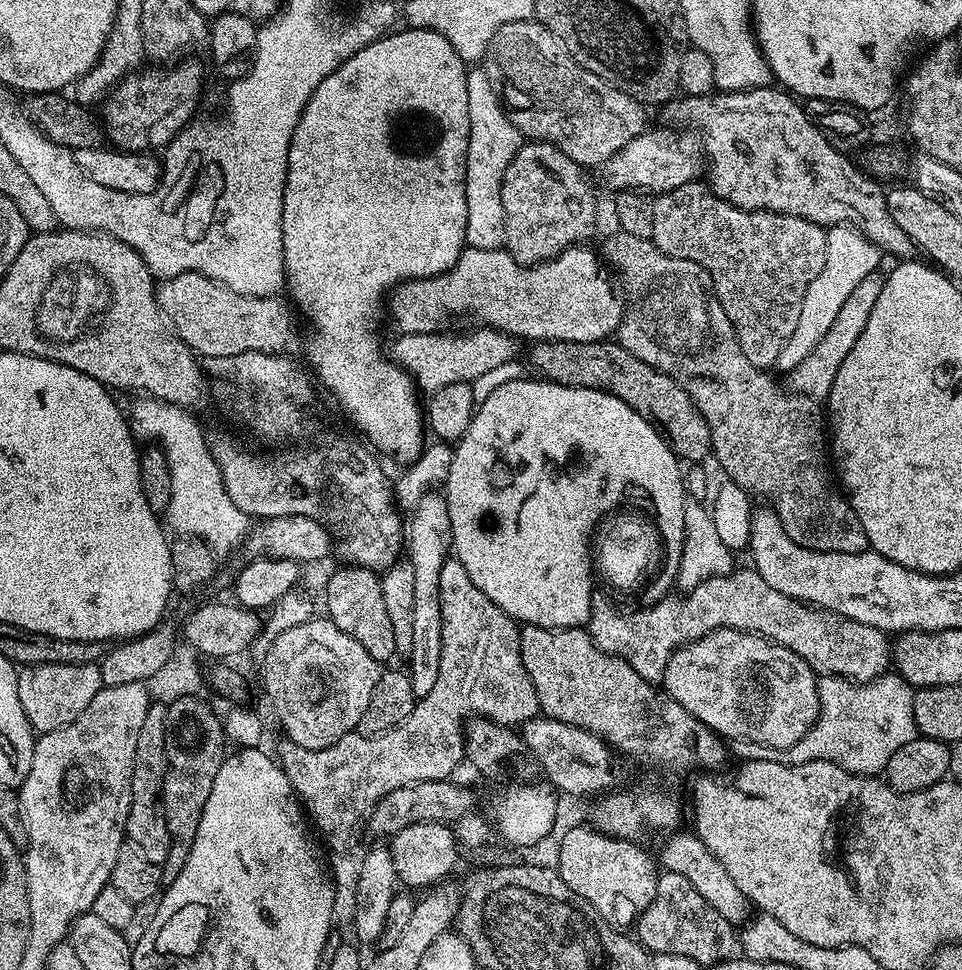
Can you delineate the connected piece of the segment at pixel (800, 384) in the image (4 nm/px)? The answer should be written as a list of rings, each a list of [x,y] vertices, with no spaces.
[[[875,272],[867,275],[866,278],[858,284],[858,287],[851,292],[850,297],[846,298],[842,309],[838,312],[834,323],[823,336],[822,340],[816,344],[814,350],[810,352],[790,373],[787,373],[787,387],[791,392],[797,392],[802,396],[809,396],[815,400],[827,399],[830,387],[834,384],[834,377],[838,366],[846,358],[852,346],[857,341],[858,334],[866,326],[869,320],[870,310],[878,300],[878,294],[881,293],[883,284],[883,275]]]

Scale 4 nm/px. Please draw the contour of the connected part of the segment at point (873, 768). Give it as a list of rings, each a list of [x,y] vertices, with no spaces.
[[[898,674],[858,684],[840,676],[820,676],[816,681],[820,713],[810,730],[794,746],[777,748],[774,759],[783,764],[805,764],[815,760],[834,762],[859,776],[879,777],[887,769],[898,746],[917,739],[914,722],[914,689]]]

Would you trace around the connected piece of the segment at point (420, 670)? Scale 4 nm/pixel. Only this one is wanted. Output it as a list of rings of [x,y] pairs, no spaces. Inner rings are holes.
[[[431,490],[425,494],[416,508],[411,509],[412,524],[406,528],[406,556],[414,570],[414,646],[409,666],[406,666],[410,686],[414,686],[417,698],[430,694],[430,690],[438,682],[438,669],[442,663],[442,606],[440,605],[440,575],[442,566],[450,559],[452,547],[452,530],[448,503],[439,491]]]

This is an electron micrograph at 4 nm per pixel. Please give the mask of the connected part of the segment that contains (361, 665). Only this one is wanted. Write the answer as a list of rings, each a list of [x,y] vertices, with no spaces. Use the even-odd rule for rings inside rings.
[[[313,618],[278,634],[268,645],[268,653],[264,656],[264,688],[280,715],[280,724],[291,743],[300,748],[325,748],[348,732],[359,729],[362,714],[366,714],[366,706],[370,706],[370,694],[374,694],[374,686],[378,686],[378,678],[382,671],[381,661],[370,658],[366,654],[366,646],[350,634],[342,634],[327,619]]]

